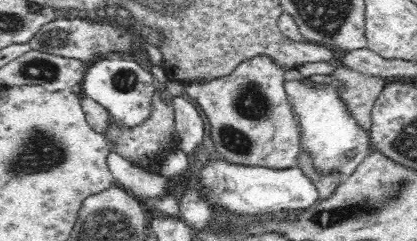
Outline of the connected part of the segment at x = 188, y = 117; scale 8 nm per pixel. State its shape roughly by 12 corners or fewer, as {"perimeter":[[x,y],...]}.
{"perimeter":[[184,95],[173,97],[179,148],[192,153],[203,139],[205,123]]}

